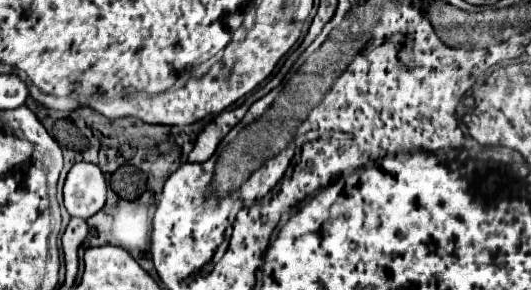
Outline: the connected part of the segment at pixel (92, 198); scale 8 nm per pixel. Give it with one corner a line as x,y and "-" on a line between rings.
75,163
67,173
63,187
63,203
71,217
89,219
105,205
107,183
95,163

